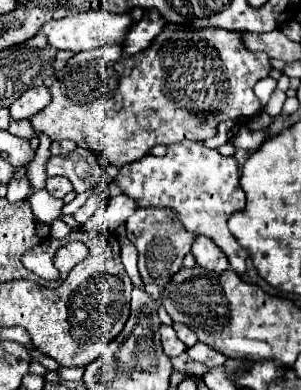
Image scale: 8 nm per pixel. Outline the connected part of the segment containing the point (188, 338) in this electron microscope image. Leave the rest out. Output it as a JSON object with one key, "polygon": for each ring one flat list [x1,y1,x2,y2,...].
{"polygon":[[174,322,174,324,172,324,172,328,176,330,178,338,180,338,180,340,182,340,186,346,194,346,194,344,196,344,196,340,198,340,198,338,196,338,196,334,194,334,194,332,192,332,188,326]]}

